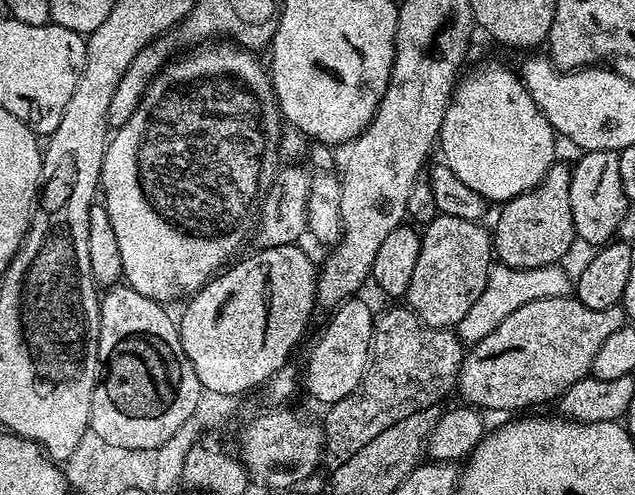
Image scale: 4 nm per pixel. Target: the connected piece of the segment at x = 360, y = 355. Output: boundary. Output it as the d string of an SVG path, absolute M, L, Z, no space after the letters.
M353 296L348 299L347 302L340 303L339 306L335 307L331 311L332 314L328 318L328 323L324 326L324 331L320 334L320 339L317 340L316 343L312 346L312 351L308 354L308 363L305 364L304 370L302 366L302 386L308 389L308 394L312 398L317 398L318 401L324 402L323 404L331 404L333 402L337 402L338 400L342 400L346 396L350 396L350 392L354 392L354 388L358 388L358 384L362 380L362 376L368 371L368 363L370 361L370 355L372 352L372 320L374 317L374 310L371 310L370 307L367 306L366 303L363 302L363 297Z

